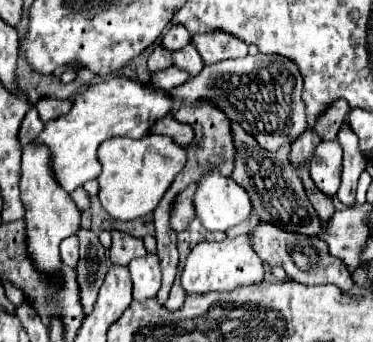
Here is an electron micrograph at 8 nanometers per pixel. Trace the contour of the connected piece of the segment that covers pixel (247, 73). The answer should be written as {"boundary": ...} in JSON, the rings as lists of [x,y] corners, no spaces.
{"boundary":[[[256,54],[204,66],[198,76],[170,90],[170,94],[190,102],[200,98],[212,100],[216,106],[222,106],[228,118],[252,134],[264,150],[276,152],[280,146],[296,142],[296,138],[308,128],[302,90],[304,78],[294,60],[278,54]]]}

